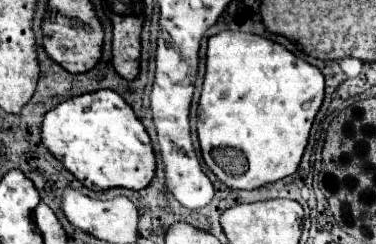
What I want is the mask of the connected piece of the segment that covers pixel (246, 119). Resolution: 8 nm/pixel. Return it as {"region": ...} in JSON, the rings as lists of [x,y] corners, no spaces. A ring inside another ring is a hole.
{"region":[[[242,31],[210,37],[200,97],[204,127],[198,127],[206,165],[232,189],[258,189],[292,175],[300,165],[322,99],[322,73],[280,43]]]}

